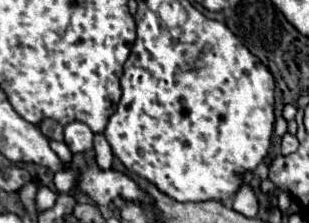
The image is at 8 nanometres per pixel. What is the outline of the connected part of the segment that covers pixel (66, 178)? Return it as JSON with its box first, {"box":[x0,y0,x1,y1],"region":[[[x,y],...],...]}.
{"box":[53,171,75,193],"region":[[[59,171],[59,173],[55,173],[55,177],[53,177],[53,183],[55,183],[55,191],[57,193],[67,193],[67,191],[71,191],[71,187],[73,187],[73,181],[75,181],[75,171]]]}

